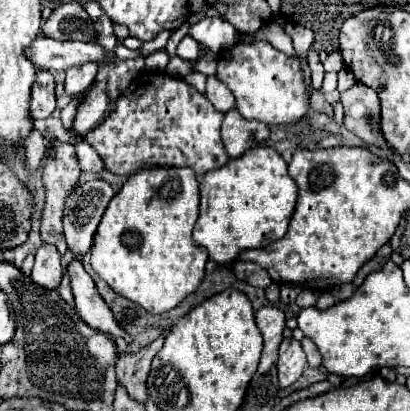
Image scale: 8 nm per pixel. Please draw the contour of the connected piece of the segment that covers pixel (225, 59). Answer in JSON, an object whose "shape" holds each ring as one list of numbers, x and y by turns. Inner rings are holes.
{"shape":[[268,42,236,44,228,52,224,52,218,60,216,78,230,88,230,92,236,98,236,108,246,120,260,120,268,126,290,126,308,116,308,86,304,82,300,60,286,56,284,52,272,48]]}

